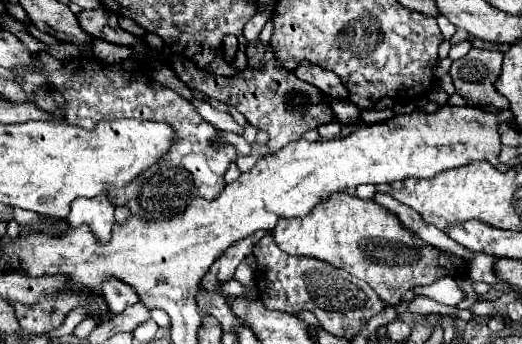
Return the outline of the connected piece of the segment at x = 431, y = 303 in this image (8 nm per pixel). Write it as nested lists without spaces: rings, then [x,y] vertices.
[[[417,296],[408,306],[408,310],[413,314],[428,315],[428,314],[454,314],[465,321],[469,321],[474,317],[469,309],[459,309],[444,305],[425,296]]]

